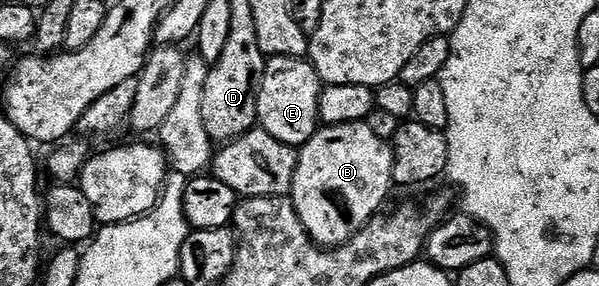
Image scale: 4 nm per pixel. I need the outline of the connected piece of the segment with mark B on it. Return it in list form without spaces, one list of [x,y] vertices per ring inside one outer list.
[[[366,121],[362,123],[346,123],[345,125],[320,126],[313,138],[304,143],[297,151],[299,160],[293,173],[290,201],[297,209],[297,217],[301,217],[301,225],[309,233],[314,243],[324,249],[341,247],[364,227],[367,222],[380,214],[383,202],[387,199],[391,187],[395,183],[393,177],[393,153],[388,140],[377,137],[373,129],[369,129]]]

